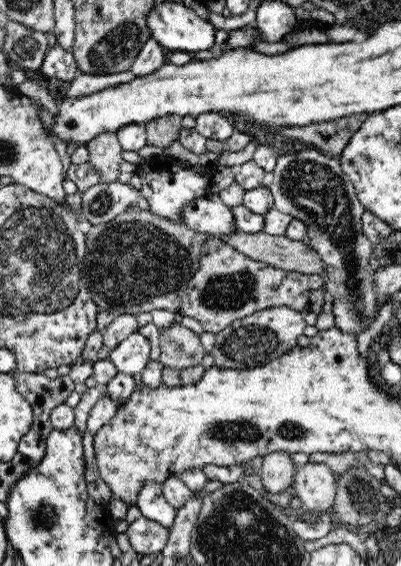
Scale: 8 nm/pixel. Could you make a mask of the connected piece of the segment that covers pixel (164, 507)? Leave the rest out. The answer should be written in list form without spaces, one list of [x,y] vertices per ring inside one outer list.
[[[146,482],[140,489],[135,506],[146,519],[160,523],[168,533],[171,532],[177,509],[166,501],[160,484]]]

